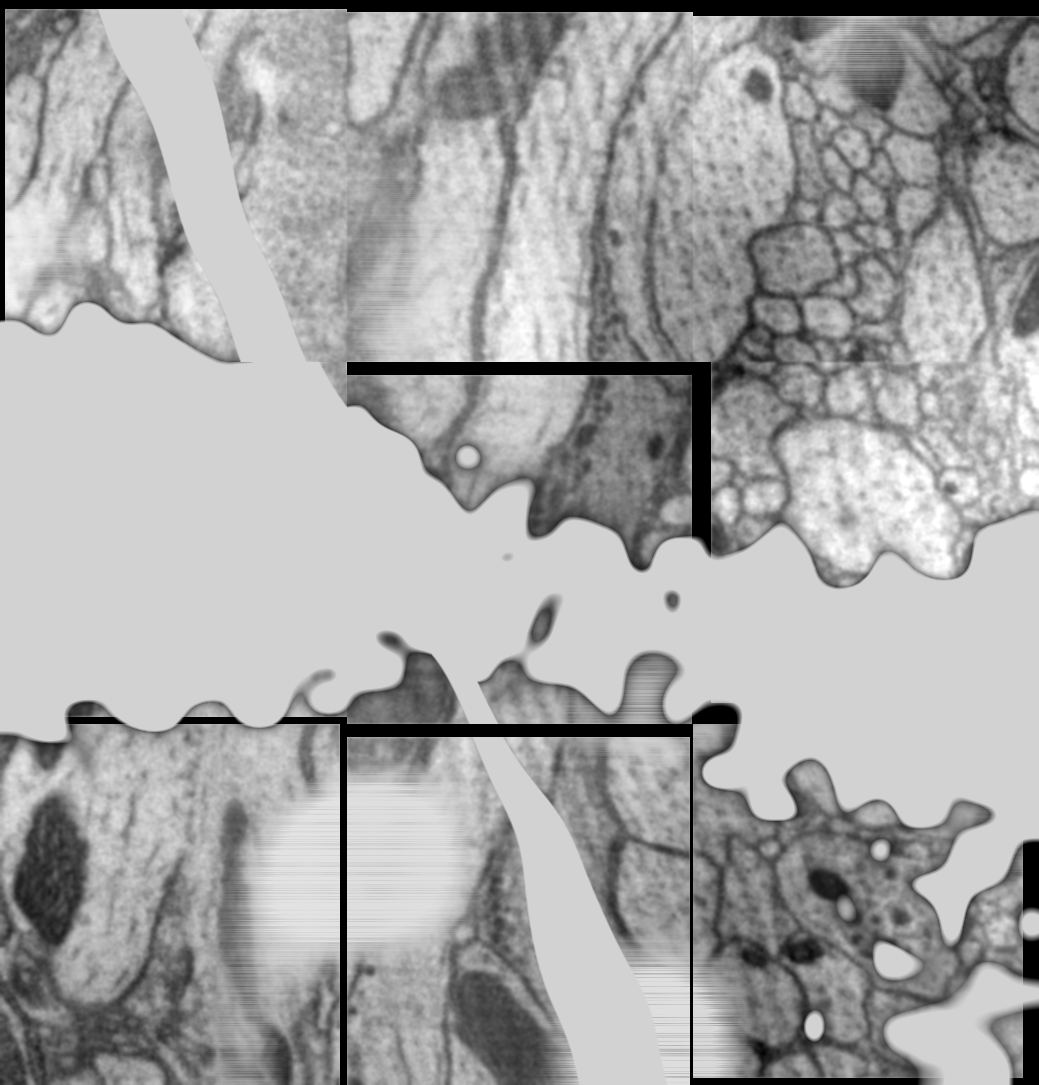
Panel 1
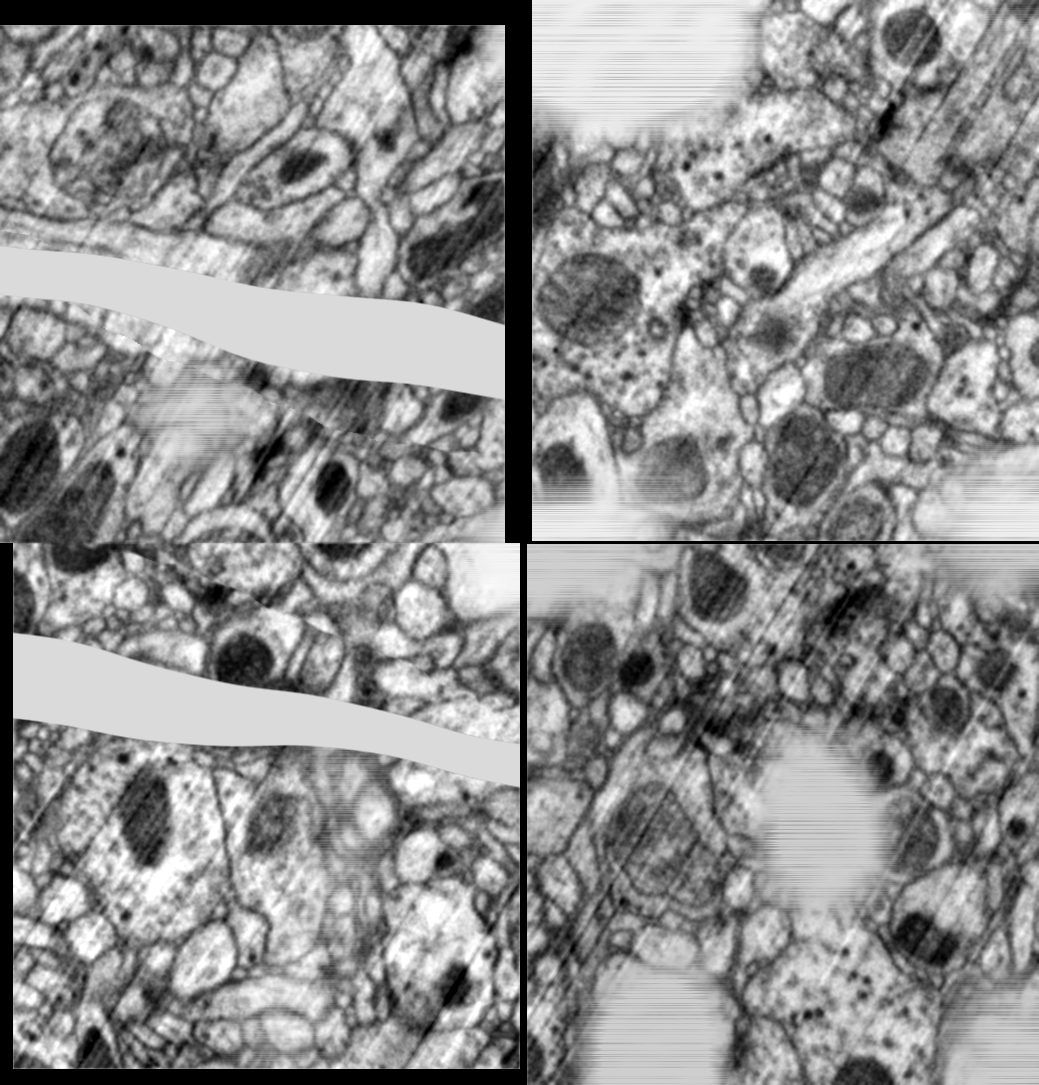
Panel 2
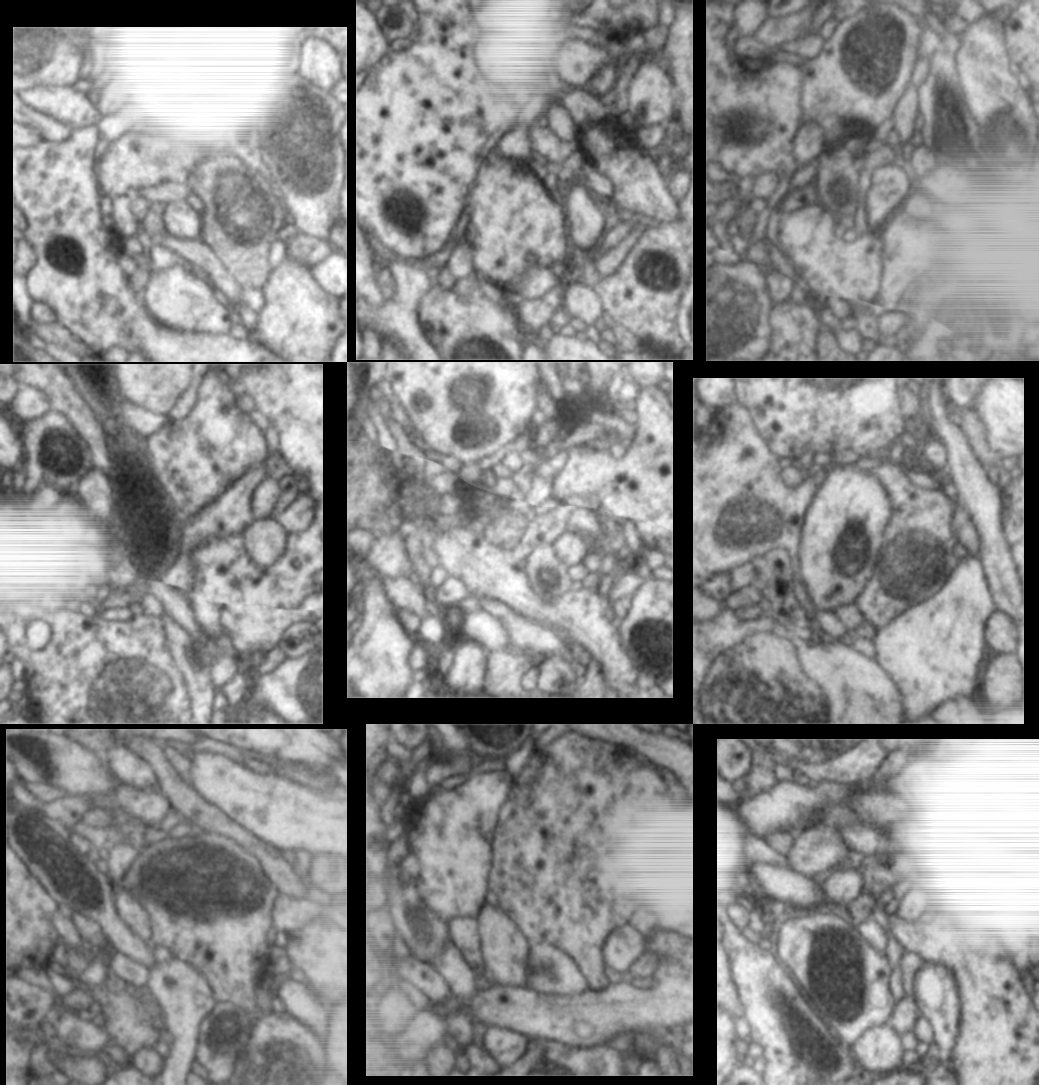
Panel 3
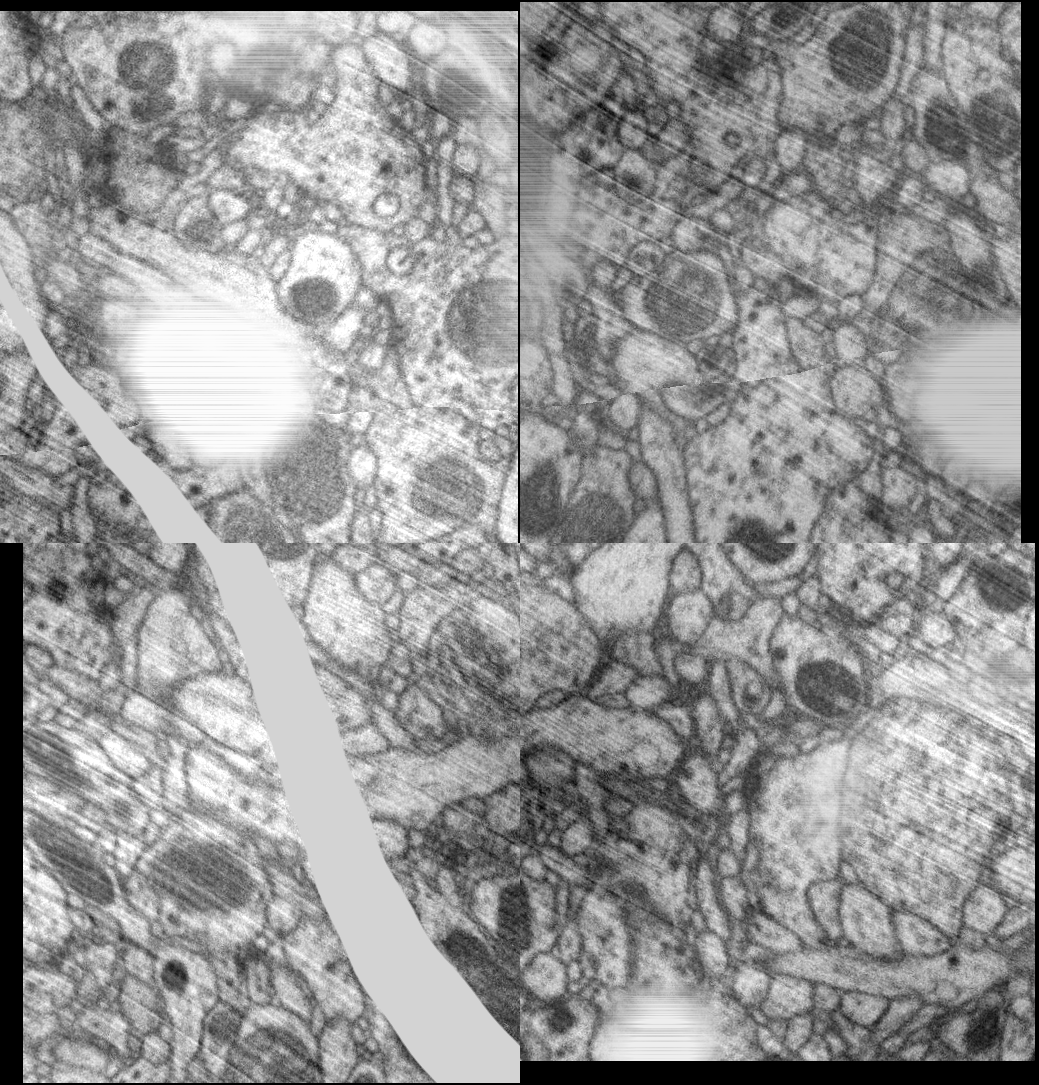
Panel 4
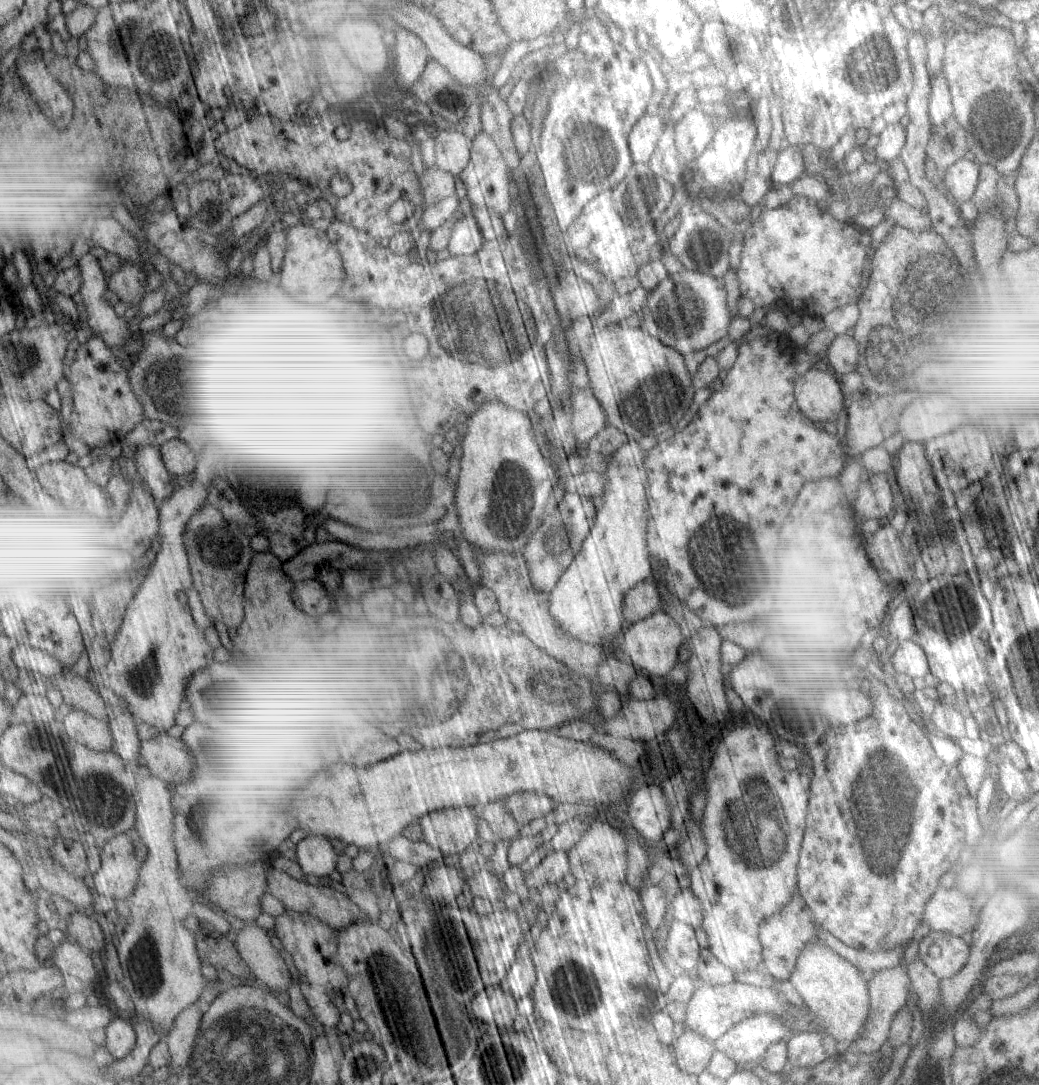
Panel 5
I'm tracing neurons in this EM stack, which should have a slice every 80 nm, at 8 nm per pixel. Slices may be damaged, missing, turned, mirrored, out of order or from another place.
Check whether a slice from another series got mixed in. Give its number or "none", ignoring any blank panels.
1

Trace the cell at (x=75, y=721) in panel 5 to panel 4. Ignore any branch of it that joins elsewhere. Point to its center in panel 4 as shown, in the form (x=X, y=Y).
(x=131, y=760)

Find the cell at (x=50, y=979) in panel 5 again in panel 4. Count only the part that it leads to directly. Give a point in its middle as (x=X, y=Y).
(x=45, y=991)

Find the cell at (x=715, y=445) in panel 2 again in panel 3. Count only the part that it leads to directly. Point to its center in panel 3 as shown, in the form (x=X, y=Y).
(x=737, y=509)

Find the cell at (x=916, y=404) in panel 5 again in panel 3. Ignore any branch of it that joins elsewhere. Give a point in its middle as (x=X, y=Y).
(x=575, y=62)

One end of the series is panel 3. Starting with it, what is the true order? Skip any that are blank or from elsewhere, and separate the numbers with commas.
3, 4, 2, 5

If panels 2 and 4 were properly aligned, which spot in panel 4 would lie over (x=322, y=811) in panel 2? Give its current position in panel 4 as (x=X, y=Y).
(x=741, y=779)

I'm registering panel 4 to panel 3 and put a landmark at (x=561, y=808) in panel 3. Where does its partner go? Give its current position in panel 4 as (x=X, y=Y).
(x=907, y=778)

